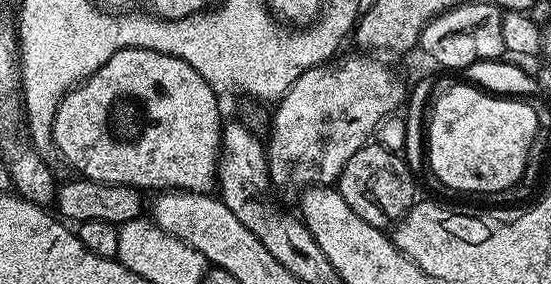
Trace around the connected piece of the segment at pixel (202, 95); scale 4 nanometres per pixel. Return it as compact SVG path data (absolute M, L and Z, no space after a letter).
M124 48L119 50L106 64L77 87L73 88L63 98L59 110L53 119L53 147L61 156L74 168L74 173L80 174L86 180L98 180L104 184L122 184L132 188L148 190L180 190L183 192L209 192L214 187L217 179L217 161L221 150L221 108L217 105L218 93L213 91L213 87L183 62L174 56L159 54L155 50L143 50L142 48Z

